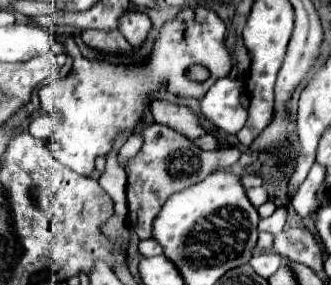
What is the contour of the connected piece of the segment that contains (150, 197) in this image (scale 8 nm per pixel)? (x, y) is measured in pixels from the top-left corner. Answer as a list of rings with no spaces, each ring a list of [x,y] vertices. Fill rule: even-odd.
[[[162,124],[146,126],[142,136],[144,136],[142,150],[126,166],[126,174],[128,174],[126,194],[128,194],[130,224],[138,234],[138,238],[144,240],[144,238],[152,238],[152,222],[158,216],[162,204],[168,200],[168,196],[190,184],[202,182],[210,172],[218,170],[218,166],[232,166],[242,152],[236,146],[214,152],[198,150],[184,136]]]

